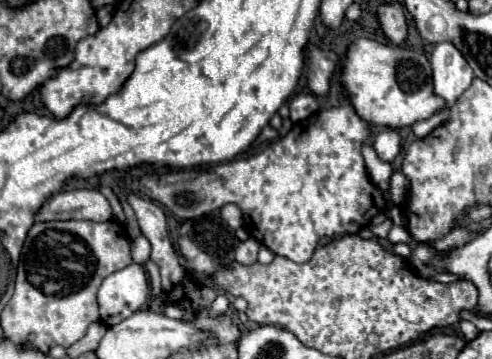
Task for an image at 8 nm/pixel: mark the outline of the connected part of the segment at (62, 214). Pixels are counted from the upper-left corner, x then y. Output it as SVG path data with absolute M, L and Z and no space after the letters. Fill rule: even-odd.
M92 187L68 190L50 196L36 210L36 222L50 220L110 220L112 208L102 193Z

